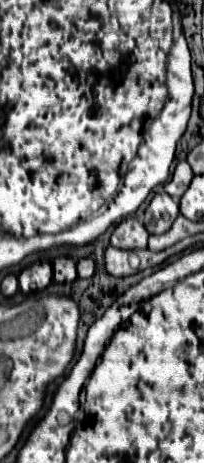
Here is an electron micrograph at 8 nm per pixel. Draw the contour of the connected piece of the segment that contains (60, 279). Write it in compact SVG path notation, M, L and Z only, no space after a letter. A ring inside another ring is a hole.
M59 257L53 263L53 281L55 283L73 283L77 279L75 261L69 257Z

